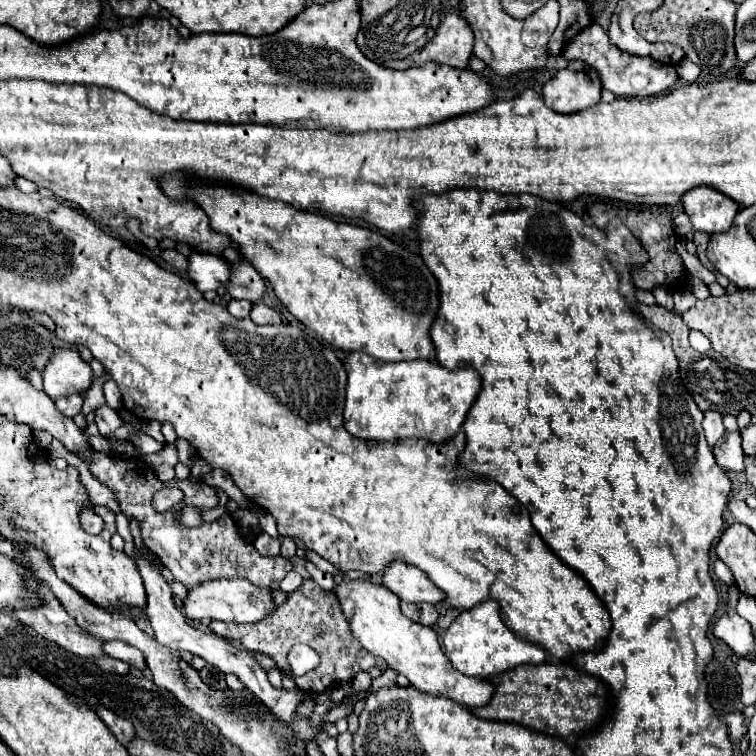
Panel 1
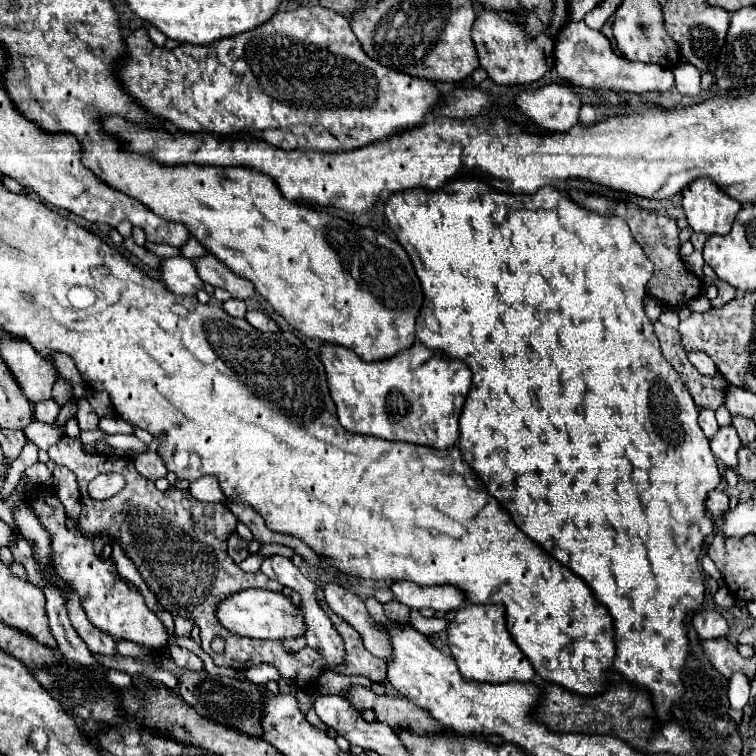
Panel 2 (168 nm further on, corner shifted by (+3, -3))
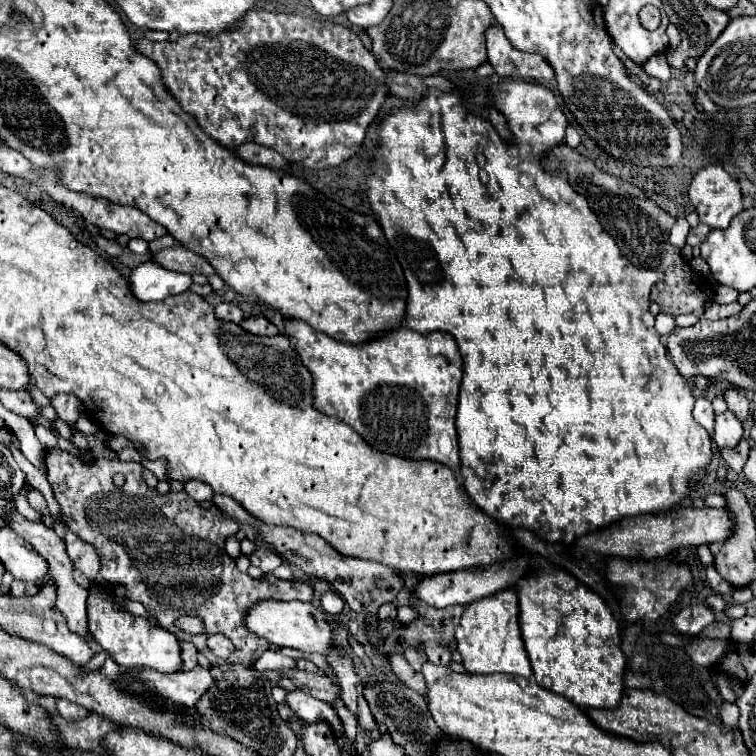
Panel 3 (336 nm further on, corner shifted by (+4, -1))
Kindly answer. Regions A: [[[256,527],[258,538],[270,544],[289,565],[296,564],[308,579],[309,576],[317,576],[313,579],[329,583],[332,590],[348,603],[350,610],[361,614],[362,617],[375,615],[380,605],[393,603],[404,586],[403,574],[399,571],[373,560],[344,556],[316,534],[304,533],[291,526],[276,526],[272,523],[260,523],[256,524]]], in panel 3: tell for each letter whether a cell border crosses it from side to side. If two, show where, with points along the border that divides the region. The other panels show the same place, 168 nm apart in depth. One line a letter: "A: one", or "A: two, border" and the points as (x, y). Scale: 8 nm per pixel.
A: one

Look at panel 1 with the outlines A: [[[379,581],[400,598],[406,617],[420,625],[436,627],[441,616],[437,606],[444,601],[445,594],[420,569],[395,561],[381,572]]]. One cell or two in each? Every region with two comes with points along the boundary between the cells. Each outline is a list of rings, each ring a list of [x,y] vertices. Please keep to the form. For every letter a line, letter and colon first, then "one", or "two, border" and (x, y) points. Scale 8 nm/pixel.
A: two, border (401, 601), (429, 602), (437, 605)

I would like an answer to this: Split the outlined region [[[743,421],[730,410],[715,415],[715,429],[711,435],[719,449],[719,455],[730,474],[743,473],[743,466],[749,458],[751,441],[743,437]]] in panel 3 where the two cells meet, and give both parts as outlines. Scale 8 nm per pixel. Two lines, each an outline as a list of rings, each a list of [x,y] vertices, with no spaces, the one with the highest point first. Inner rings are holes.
[[[730,410],[715,415],[715,429],[711,435],[718,449],[734,448],[743,439],[743,421]]]
[[[743,438],[734,448],[719,449],[719,455],[723,458],[722,464],[727,467],[730,474],[737,476],[743,473],[743,466],[748,461],[751,446],[751,441]]]

